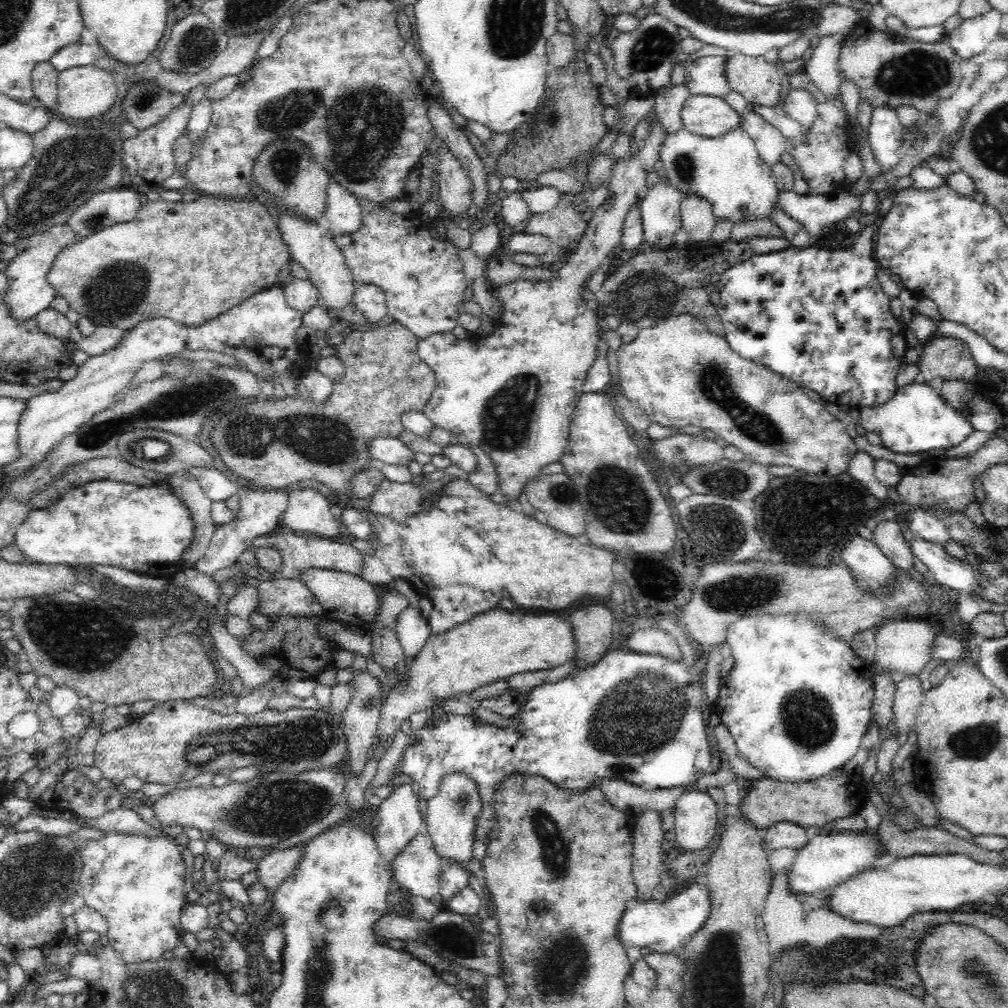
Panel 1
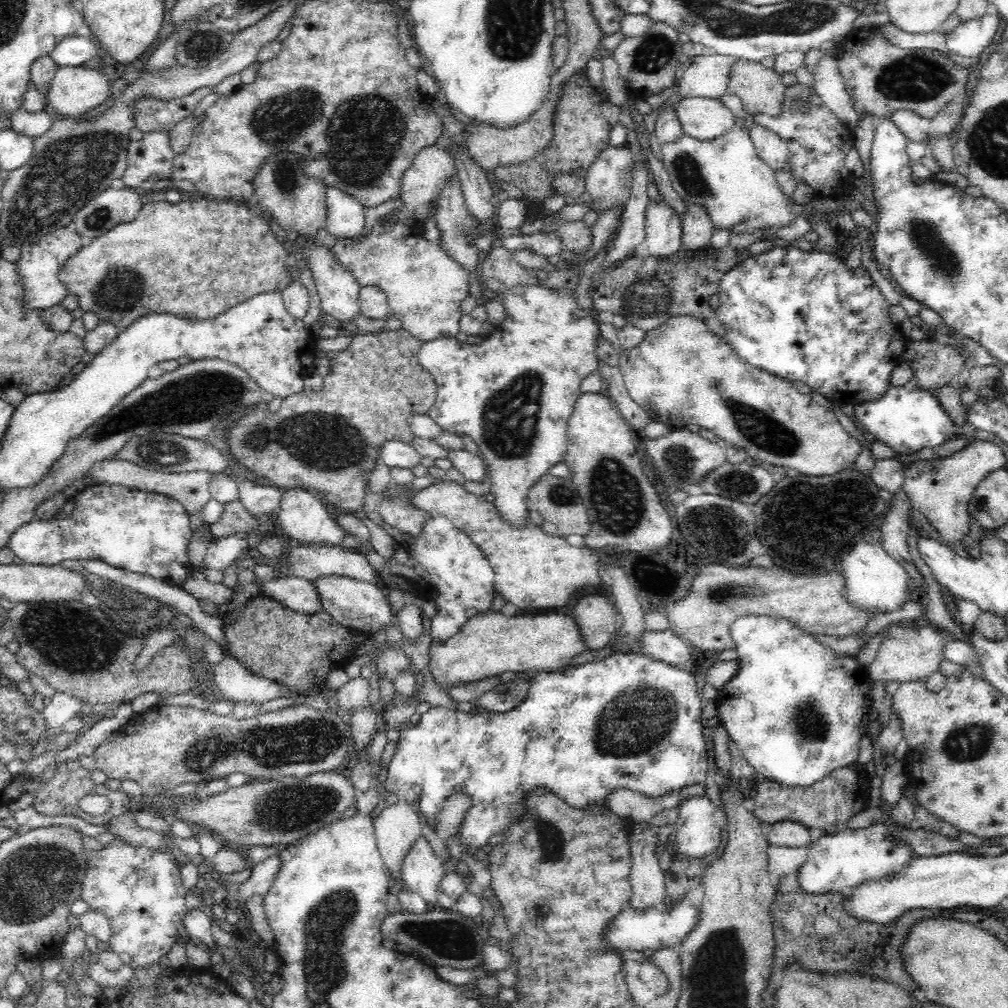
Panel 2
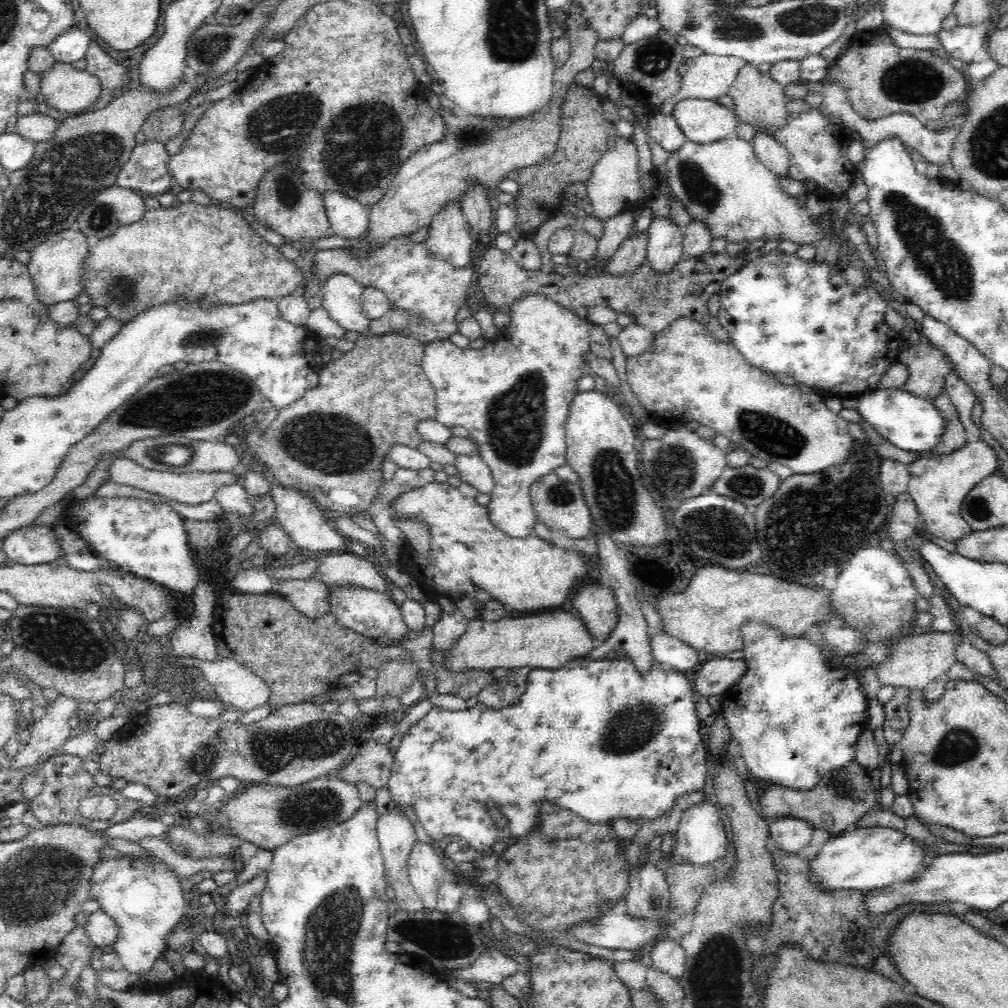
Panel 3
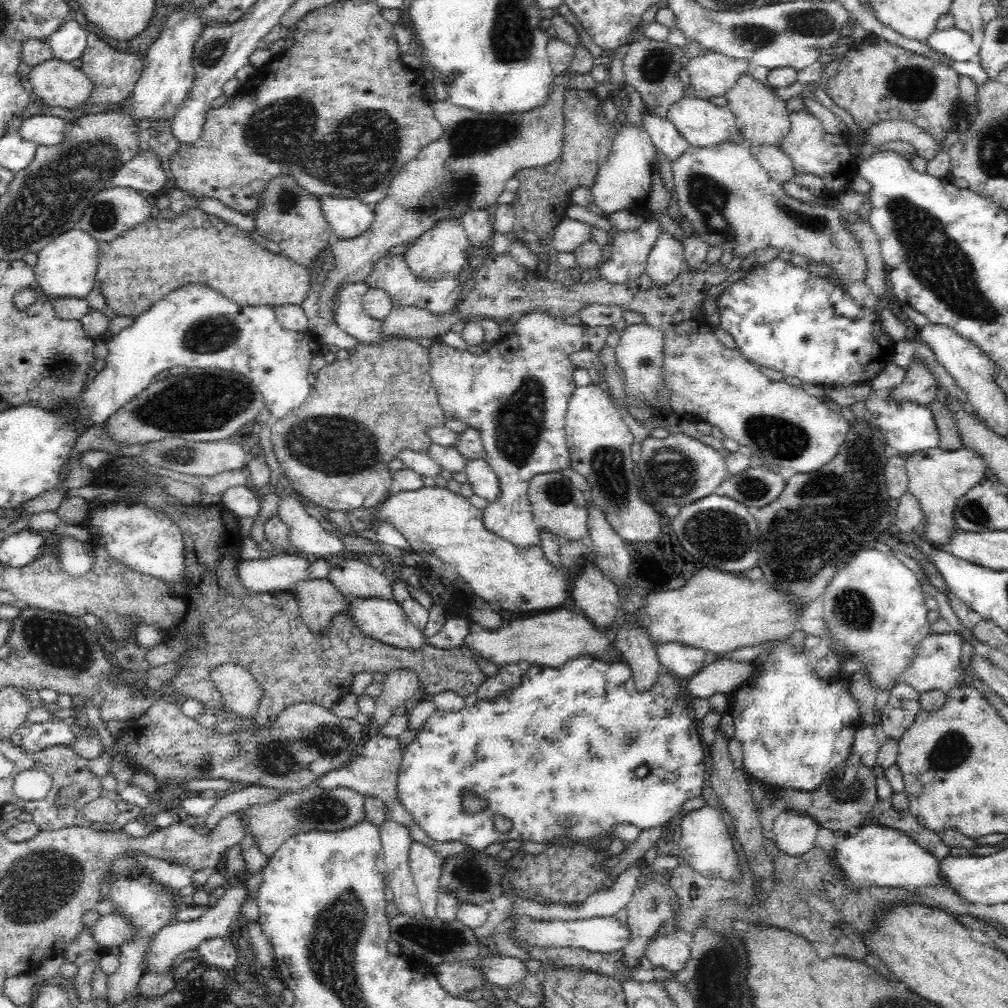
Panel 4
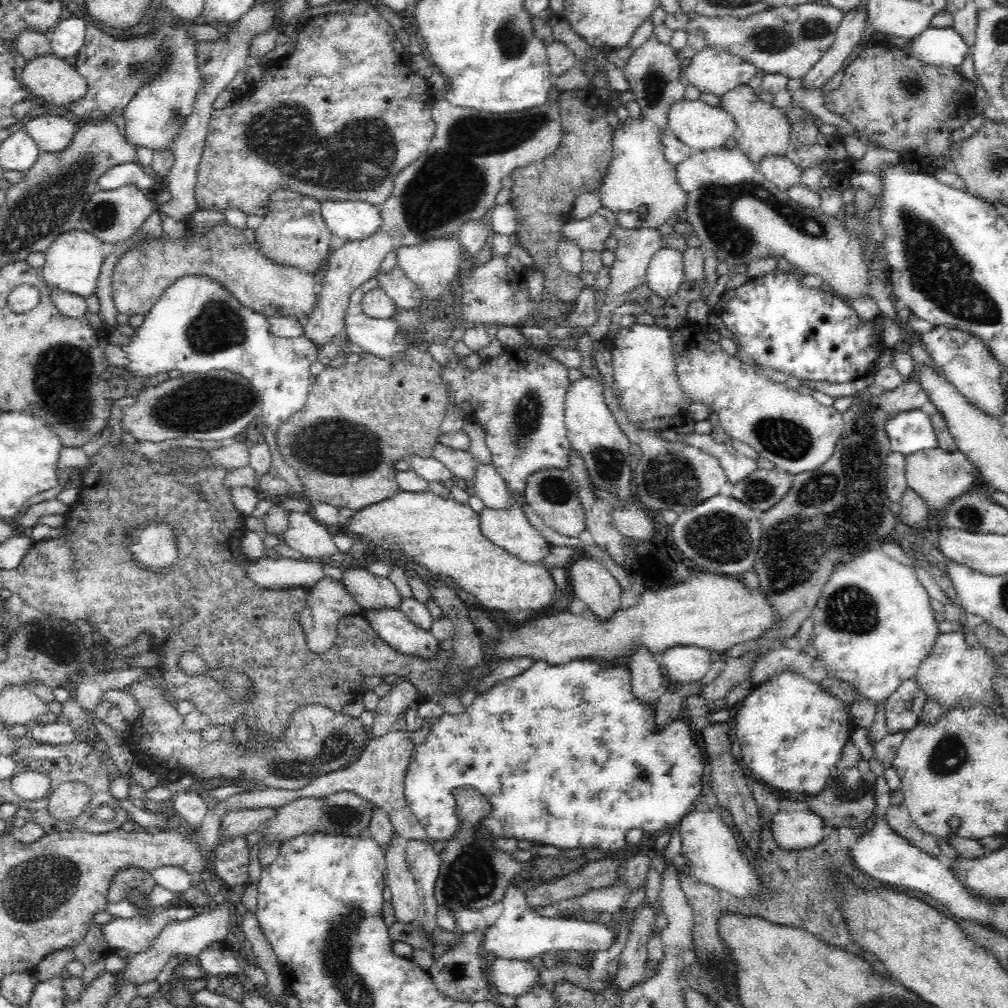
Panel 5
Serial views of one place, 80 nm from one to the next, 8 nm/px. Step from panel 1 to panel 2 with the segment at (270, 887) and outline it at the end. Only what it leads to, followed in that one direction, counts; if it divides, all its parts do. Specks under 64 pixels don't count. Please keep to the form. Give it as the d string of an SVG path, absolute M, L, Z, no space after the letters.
M276 855L251 868L251 875L245 882L238 884L238 890L234 896L238 900L239 910L246 906L246 902L251 896L263 896L268 892L280 864L279 856Z

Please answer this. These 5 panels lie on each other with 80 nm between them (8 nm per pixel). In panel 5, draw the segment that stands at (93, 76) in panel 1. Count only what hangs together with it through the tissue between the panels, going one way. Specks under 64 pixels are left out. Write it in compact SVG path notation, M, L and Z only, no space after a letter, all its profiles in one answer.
M52 52L26 60L20 76L32 95L61 107L82 98L87 91L86 79Z

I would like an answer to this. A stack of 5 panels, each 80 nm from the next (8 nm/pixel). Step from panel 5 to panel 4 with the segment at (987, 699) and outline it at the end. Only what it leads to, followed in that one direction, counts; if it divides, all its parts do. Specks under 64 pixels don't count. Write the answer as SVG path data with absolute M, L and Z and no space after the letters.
M955 630L948 634L936 634L925 636L917 648L913 650L914 654L910 658L910 664L907 669L902 670L896 676L897 682L907 682L913 686L919 693L925 693L931 690L938 690L944 693L947 698L949 690L955 686L964 686L967 677L979 680L980 678L973 672L971 662L963 667L960 666L962 658L962 643L964 639L961 634Z

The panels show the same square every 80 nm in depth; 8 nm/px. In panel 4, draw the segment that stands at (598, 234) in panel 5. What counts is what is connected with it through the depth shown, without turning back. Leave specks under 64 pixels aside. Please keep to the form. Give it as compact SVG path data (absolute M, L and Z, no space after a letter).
M568 215L556 225L556 232L554 232L556 251L574 251L588 242L594 242L594 228L589 224L574 220L571 215Z

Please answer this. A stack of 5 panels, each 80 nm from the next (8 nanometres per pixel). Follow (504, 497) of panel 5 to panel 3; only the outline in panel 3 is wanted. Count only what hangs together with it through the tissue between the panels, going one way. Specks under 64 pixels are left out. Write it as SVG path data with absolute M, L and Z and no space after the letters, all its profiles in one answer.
M480 454L457 455L455 466L466 483L478 493L491 496L495 480L493 480L492 471Z

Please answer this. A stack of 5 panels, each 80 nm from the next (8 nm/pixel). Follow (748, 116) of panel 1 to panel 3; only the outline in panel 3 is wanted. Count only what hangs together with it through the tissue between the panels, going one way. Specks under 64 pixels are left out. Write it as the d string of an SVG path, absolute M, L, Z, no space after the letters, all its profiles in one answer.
M756 133L752 143L760 163L778 178L789 176L791 162L788 151L772 135Z

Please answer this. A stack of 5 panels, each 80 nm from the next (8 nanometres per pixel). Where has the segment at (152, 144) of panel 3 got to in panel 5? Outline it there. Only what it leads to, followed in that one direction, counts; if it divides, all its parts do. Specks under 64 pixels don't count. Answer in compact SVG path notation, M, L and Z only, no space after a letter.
M138 161L124 164L117 164L108 168L96 185L100 187L100 192L109 191L126 185L134 185L138 190L144 188L155 190L158 187L158 180L152 171L148 171Z

